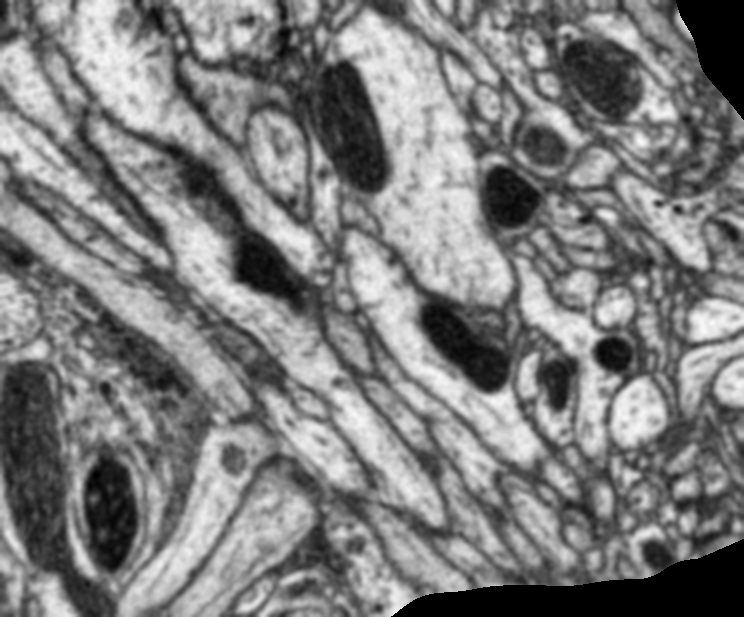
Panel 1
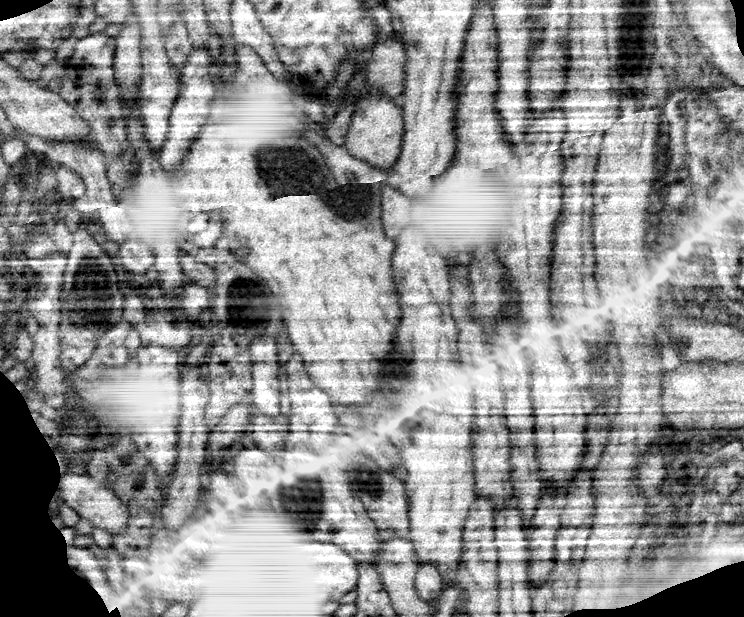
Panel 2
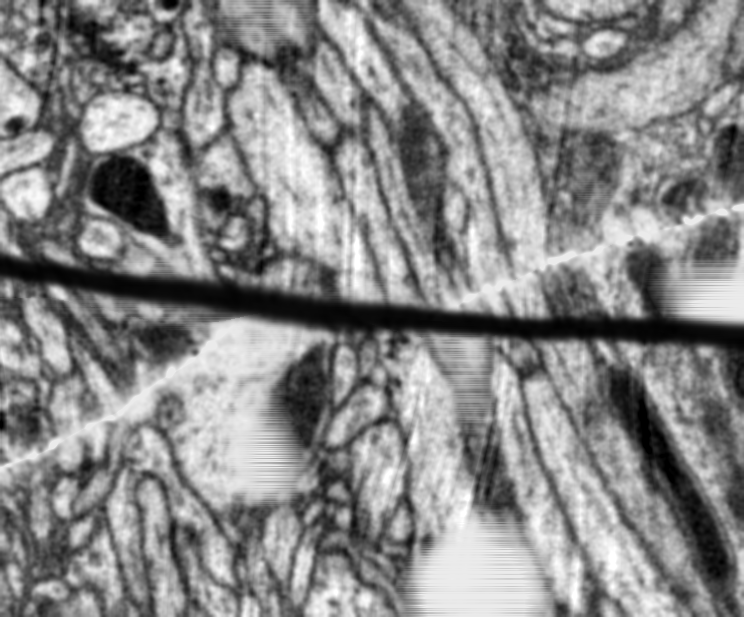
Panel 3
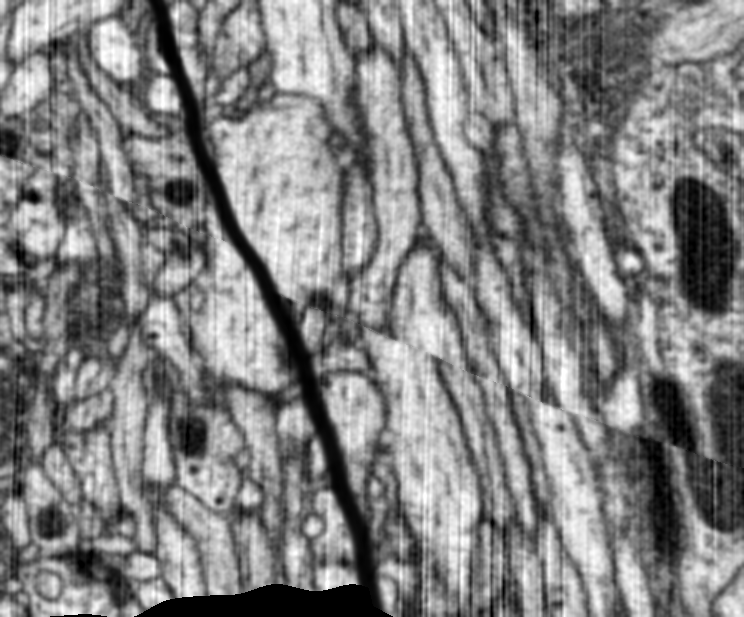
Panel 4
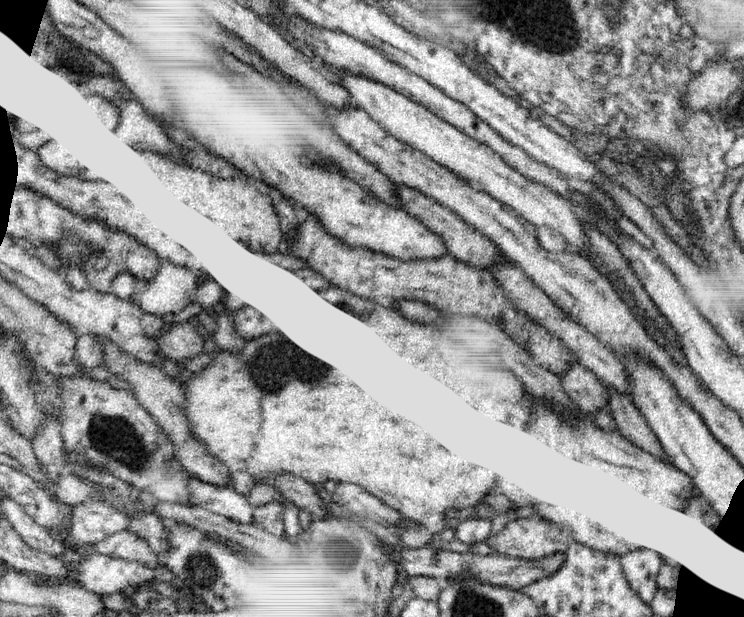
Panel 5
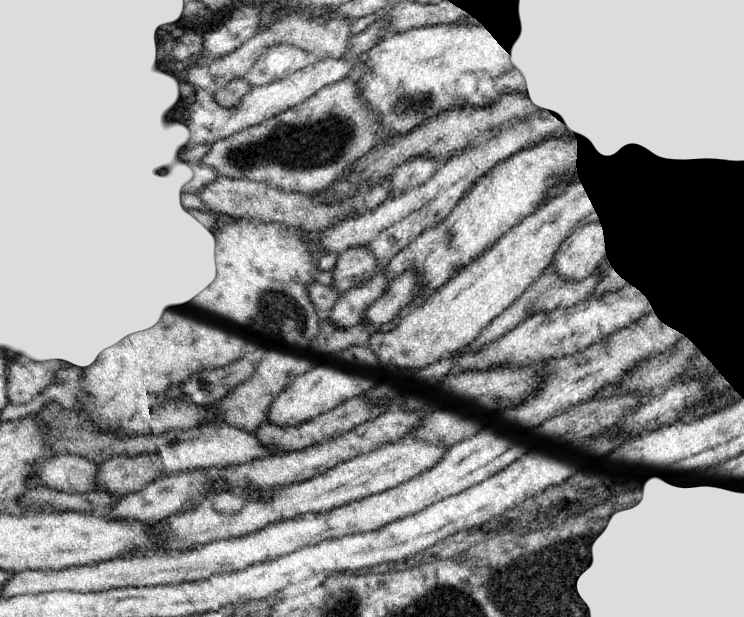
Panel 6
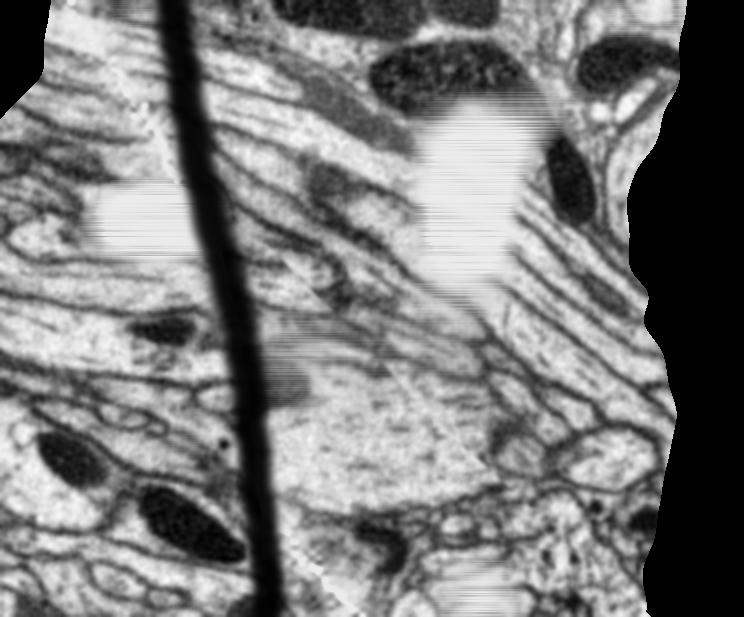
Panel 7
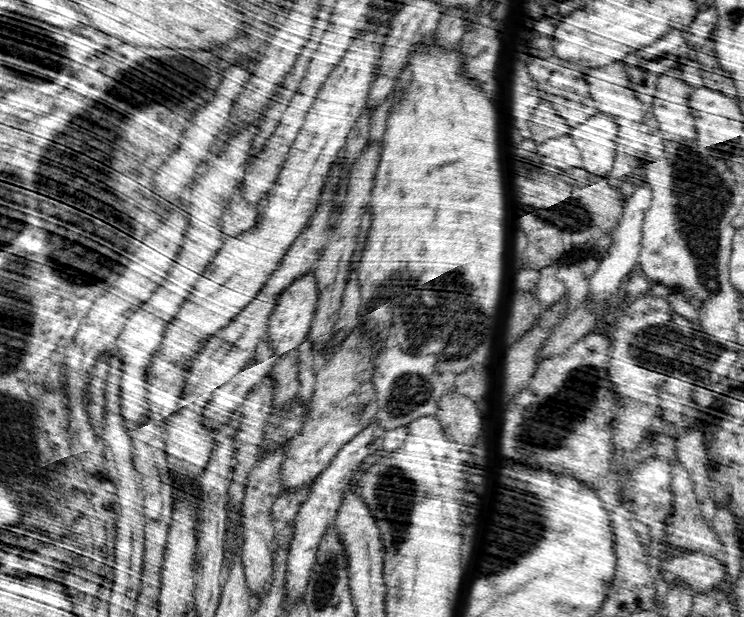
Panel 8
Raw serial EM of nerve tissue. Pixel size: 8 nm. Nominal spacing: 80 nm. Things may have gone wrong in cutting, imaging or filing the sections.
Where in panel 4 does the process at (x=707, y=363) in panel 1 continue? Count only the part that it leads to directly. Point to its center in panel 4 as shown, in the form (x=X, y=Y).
(x=48, y=14)

